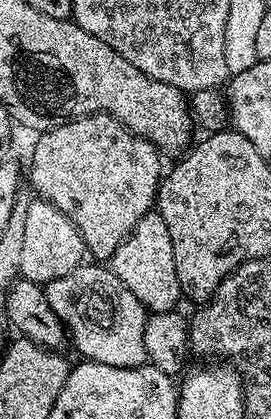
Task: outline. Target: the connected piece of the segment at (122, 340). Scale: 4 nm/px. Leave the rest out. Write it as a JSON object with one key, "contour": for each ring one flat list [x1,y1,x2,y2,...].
{"contour":[[82,263,70,275,54,279,43,286,50,311,64,324,70,345,85,361,106,363,110,367,138,367,148,360,146,355,146,319,148,313,138,295,100,263]]}

